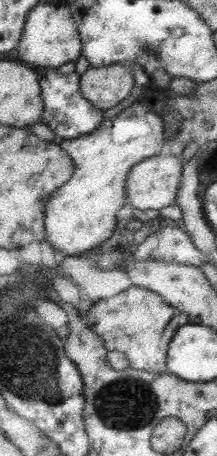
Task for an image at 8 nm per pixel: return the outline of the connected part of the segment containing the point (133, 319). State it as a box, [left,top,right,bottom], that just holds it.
[89,285,190,374]

